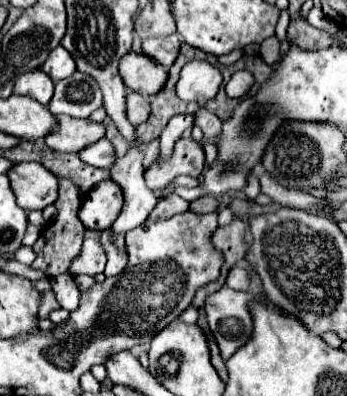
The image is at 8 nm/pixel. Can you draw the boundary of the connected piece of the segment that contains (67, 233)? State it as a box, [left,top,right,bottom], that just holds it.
[31,180,85,276]

